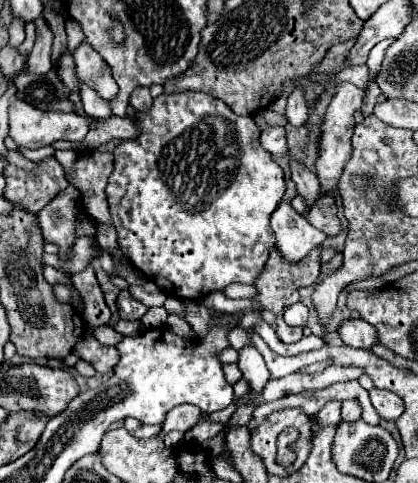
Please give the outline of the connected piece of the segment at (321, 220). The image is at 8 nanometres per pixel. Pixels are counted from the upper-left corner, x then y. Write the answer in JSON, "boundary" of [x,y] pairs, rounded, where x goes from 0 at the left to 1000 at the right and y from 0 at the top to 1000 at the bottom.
{"boundary":[[[792,404],[763,408],[763,412],[744,424],[744,433],[739,433],[739,441],[730,445],[730,453],[739,453],[739,462],[744,462],[754,474],[773,478],[773,482],[787,487],[787,491],[816,482],[816,474],[811,474],[811,453],[806,453],[806,424],[801,424],[801,412],[797,412]]]}

